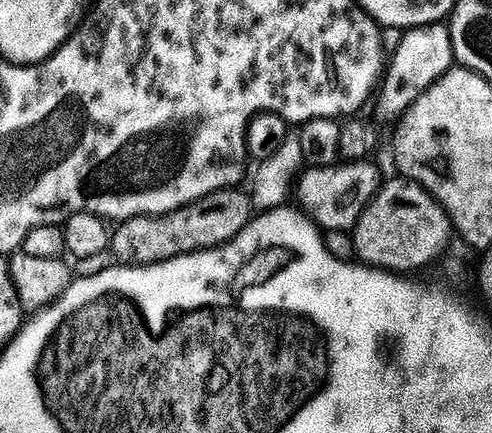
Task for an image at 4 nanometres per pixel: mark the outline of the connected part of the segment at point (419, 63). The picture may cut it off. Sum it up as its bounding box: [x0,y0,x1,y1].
[376,24,454,123]

